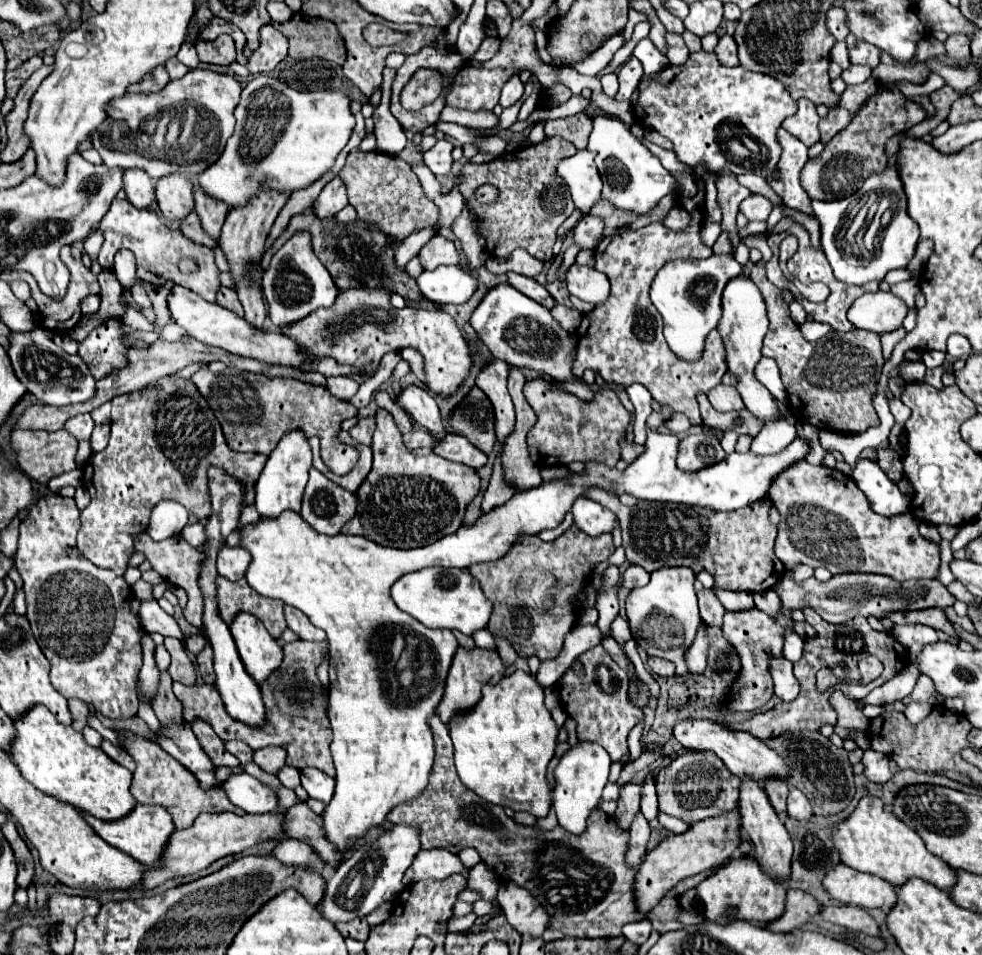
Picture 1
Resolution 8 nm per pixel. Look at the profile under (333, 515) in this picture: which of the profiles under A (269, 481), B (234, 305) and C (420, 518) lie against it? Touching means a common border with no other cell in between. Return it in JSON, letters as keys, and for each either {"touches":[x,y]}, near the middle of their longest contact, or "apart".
{"A":{"touches":[304,489]},"B":"apart","C":{"touches":[353,515]}}

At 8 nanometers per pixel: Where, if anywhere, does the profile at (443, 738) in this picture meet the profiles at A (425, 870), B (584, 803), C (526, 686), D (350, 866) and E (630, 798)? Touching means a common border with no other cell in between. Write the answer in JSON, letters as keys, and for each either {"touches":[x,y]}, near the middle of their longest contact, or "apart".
{"A":{"touches":[441,848]},"B":{"touches":[585,827]},"C":{"touches":[453,755]},"D":{"touches":[413,826]},"E":{"touches":[618,824]}}

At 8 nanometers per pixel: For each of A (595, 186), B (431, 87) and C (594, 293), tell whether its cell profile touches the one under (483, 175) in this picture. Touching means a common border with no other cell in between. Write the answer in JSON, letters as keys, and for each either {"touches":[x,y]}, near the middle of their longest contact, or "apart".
{"A":{"touches":[565,181]},"B":"apart","C":"apart"}

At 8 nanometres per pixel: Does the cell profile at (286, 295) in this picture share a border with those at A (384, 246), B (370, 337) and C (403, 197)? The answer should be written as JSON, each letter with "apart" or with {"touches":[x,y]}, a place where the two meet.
{"A":{"touches":[315,256]},"B":{"touches":[310,312]},"C":"apart"}

